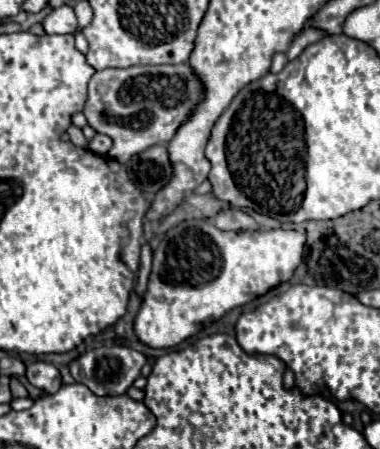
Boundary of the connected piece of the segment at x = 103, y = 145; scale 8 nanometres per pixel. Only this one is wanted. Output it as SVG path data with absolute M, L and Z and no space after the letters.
M95 134L95 138L89 142L89 150L95 152L95 154L107 154L111 150L113 142L109 140L109 136L101 136L101 134Z

